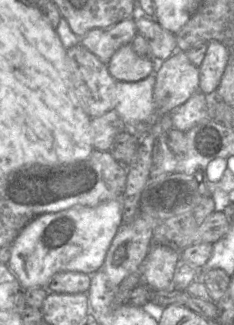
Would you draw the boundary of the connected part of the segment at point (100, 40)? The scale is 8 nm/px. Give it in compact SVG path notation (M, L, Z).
M131 17L110 27L89 30L81 37L80 45L107 65L113 54L123 45L131 43L136 34L135 21Z

